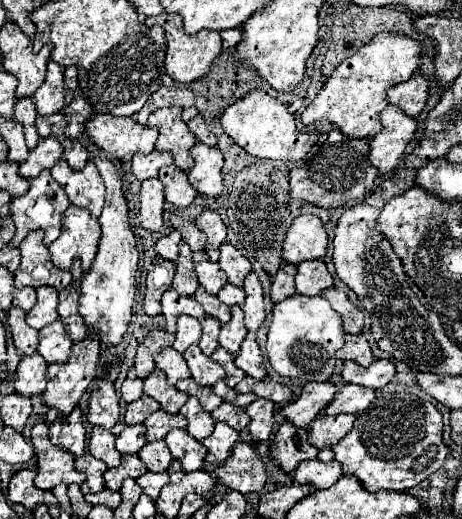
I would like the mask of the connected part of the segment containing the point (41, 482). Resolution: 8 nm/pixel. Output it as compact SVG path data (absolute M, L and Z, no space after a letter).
M45 420L37 422L31 430L31 442L37 454L37 476L35 486L41 490L53 490L57 484L83 484L85 474L77 472L73 466L73 456L65 450L57 450L49 442L49 424Z

